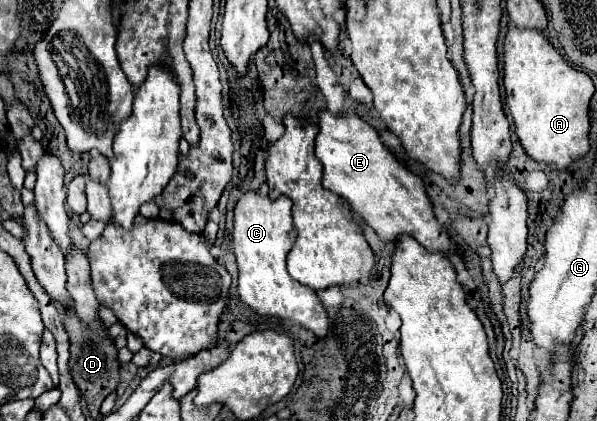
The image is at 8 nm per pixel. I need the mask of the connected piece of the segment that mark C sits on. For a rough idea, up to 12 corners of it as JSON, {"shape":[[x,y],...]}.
{"shape":[[246,192],[232,244],[238,294],[256,314],[328,332],[316,292],[296,284],[286,196]]}

